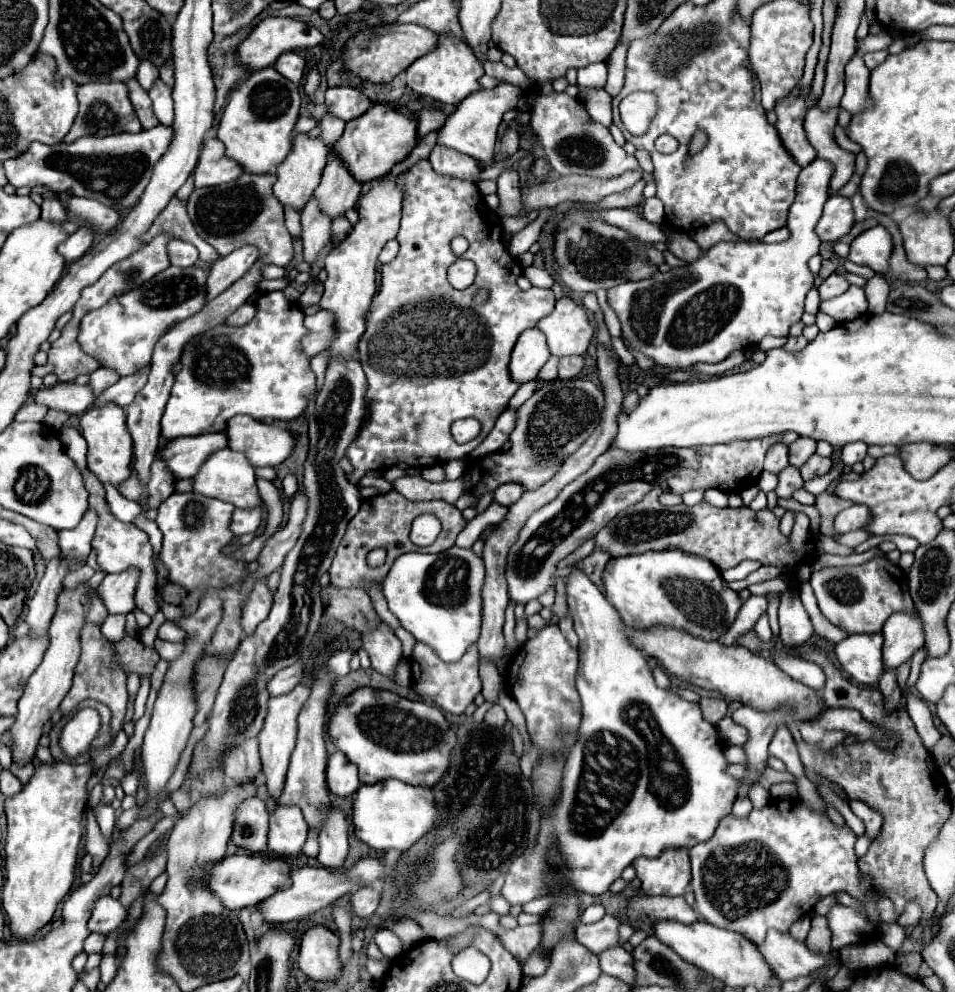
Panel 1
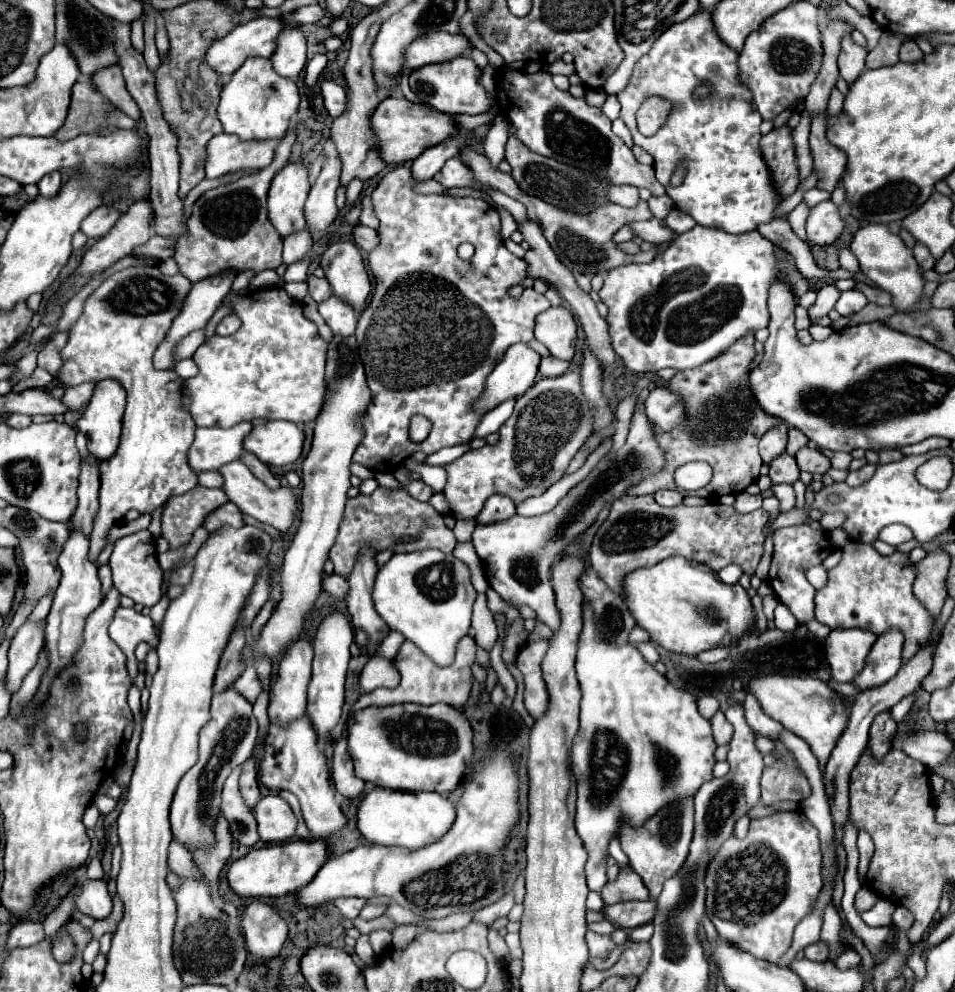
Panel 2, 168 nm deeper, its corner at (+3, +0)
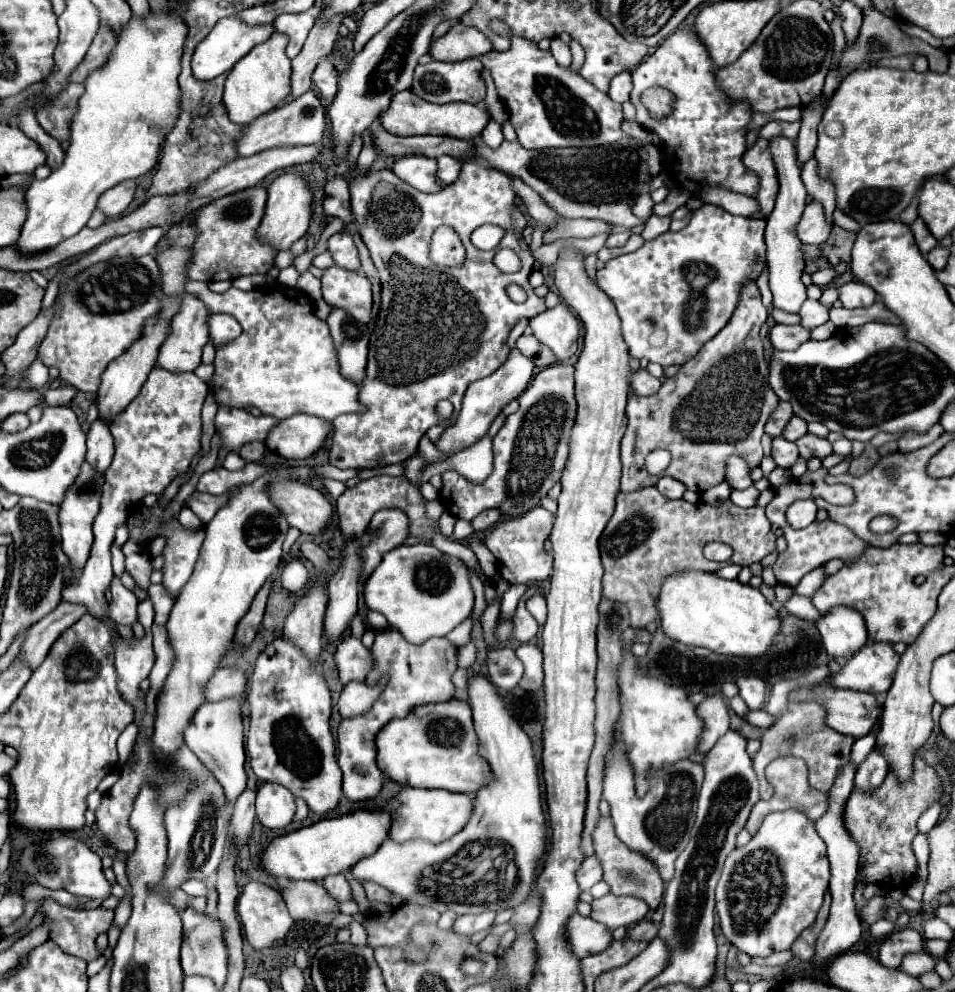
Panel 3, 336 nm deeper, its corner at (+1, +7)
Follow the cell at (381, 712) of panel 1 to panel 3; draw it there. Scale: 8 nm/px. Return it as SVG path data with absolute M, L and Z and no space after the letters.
M456 698L440 704L416 706L404 718L394 718L392 722L388 722L380 730L380 734L376 734L376 762L390 780L414 788L444 788L450 792L474 794L480 786L484 786L492 778L486 760L478 756L478 738L474 732L472 710L468 702Z

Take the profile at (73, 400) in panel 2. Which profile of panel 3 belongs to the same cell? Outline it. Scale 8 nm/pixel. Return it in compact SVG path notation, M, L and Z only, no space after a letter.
M70 384L60 386L56 390L44 390L44 400L48 406L66 406L74 400L74 396L78 394L78 390Z

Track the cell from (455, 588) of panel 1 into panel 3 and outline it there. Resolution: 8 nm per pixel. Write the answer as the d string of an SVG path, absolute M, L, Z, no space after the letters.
M432 544L398 546L386 552L366 580L362 594L366 606L384 614L390 628L396 628L412 644L446 636L472 614L474 606L474 590L464 562L440 552Z

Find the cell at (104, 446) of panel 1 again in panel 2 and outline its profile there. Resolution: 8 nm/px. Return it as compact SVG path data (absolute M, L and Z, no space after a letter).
M102 379L94 387L94 395L88 401L88 407L84 415L78 421L78 429L86 433L88 437L88 451L94 453L100 461L110 459L120 443L120 427L122 427L122 415L126 409L126 391L116 379Z

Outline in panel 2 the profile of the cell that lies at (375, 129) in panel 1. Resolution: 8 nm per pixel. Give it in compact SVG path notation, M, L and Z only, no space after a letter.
M386 97L372 115L372 129L380 139L380 153L382 159L390 165L400 165L406 161L416 159L426 149L454 137L460 125L454 121L452 115L440 113L426 103L412 103L406 97Z

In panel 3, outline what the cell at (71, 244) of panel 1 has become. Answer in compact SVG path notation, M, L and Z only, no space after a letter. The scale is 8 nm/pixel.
M134 180L120 182L118 186L106 190L98 200L98 210L106 214L106 218L116 218L126 212L130 202L134 200Z

